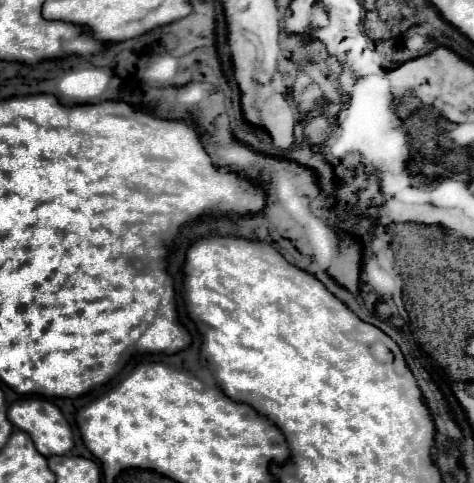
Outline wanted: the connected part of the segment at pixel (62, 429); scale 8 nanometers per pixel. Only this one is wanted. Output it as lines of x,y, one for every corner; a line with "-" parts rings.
24,398
10,406
8,420
18,430
30,434
42,456
62,456
74,446
72,428
62,412
44,398

